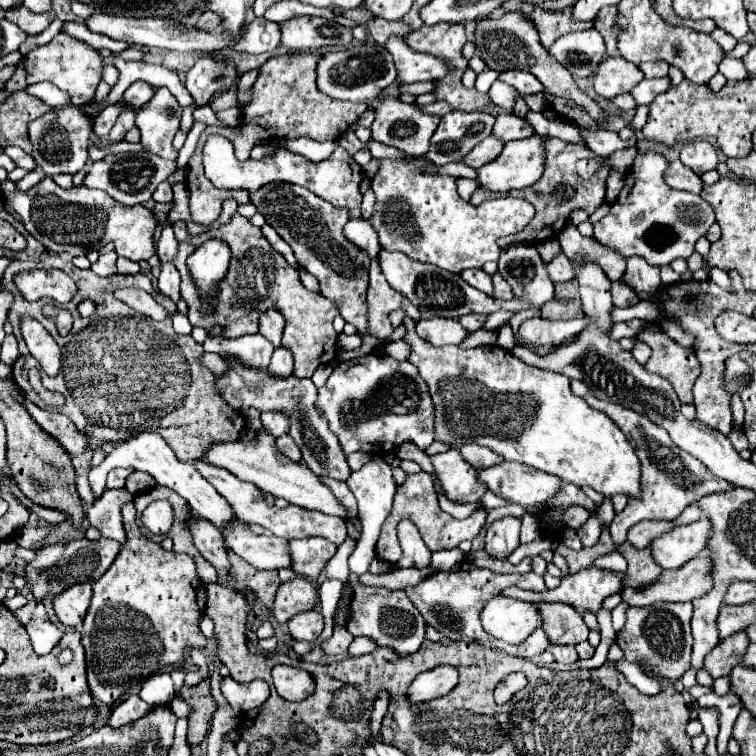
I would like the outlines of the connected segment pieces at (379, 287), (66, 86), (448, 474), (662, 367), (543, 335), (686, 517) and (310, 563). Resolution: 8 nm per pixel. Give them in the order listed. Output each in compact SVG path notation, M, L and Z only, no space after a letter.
M379 257L371 259L366 299L369 322L368 334L374 337L389 337L394 331L389 320L389 313L403 307L405 297L387 283L387 279L379 267Z
M59 33L53 37L53 41L49 41L47 45L31 51L27 55L27 83L41 83L41 81L49 81L53 85L57 85L59 89L63 91L69 91L71 99L73 99L73 105L81 107L81 105L87 105L93 101L93 95L95 95L95 89L101 81L101 75L103 75L103 57L99 55L97 49L93 49L91 45L79 41L79 39L73 39L65 33Z
M449 449L445 453L433 455L431 463L437 469L437 479L445 495L459 503L479 501L487 491L487 485L479 481L477 469L473 469L459 453L459 449Z
M645 327L637 335L637 339L653 349L653 355L647 361L645 369L649 373L657 373L669 379L681 403L693 403L691 389L701 373L701 365L695 359L695 351L681 347L657 327Z
M587 317L571 321L549 321L549 319L531 319L521 323L519 339L523 343L539 347L559 347L565 339L577 335L587 325Z
M693 503L691 507L687 507L683 513L681 513L681 517L675 521L677 525L685 525L685 523L691 523L691 521L695 521L695 519L699 519L703 515L703 511L699 509L699 505L697 503Z
M311 537L303 541L289 541L291 557L293 557L293 571L303 577L317 579L327 561L335 555L337 547L331 541L321 537Z

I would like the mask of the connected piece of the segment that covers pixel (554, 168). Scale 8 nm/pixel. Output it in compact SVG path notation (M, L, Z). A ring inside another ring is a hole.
M547 137L547 157L545 157L543 177L527 189L519 189L519 191L509 193L513 197L519 197L519 199L525 199L525 201L533 203L535 217L519 234L500 238L497 241L499 247L503 249L511 243L539 243L539 241L557 237L567 227L569 213L573 209L583 209L591 215L605 201L605 179L609 175L609 169L611 167L609 167L607 157L595 155L583 143L567 143L567 141L559 141L555 137ZM579 159L597 159L599 161L599 173L595 173L595 177L591 177L589 181L581 179L577 175L577 169L575 169L575 163Z

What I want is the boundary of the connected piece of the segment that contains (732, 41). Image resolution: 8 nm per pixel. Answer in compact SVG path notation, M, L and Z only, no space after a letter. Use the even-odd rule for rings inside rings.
M715 29L715 31L711 33L711 37L715 37L715 41L721 45L723 51L731 51L731 49L737 45L737 39L731 37L731 35L729 35L727 31L723 31L723 29Z

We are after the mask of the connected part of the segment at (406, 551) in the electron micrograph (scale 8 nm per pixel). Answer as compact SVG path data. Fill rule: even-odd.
M406 519L398 524L397 536L403 552L401 559L397 561L397 569L429 567L431 551L427 549L427 545L423 545L421 535L411 521Z

